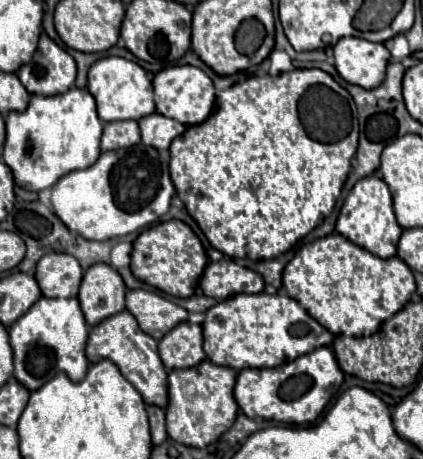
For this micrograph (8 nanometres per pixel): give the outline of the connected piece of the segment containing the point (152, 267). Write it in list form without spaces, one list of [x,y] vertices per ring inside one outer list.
[[[172,219],[148,227],[136,237],[130,269],[134,277],[168,295],[190,297],[196,291],[196,281],[200,279],[206,263],[208,263],[208,256],[196,233],[184,221]]]

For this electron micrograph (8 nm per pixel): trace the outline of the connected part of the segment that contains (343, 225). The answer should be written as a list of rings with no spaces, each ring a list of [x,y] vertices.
[[[376,175],[364,177],[352,187],[352,191],[348,193],[348,197],[340,209],[340,215],[336,221],[336,231],[340,235],[344,235],[346,239],[350,239],[352,243],[368,249],[370,253],[374,253],[382,259],[396,255],[396,243],[400,239],[402,227],[398,225],[396,217],[394,217],[390,189],[380,177],[376,177]]]

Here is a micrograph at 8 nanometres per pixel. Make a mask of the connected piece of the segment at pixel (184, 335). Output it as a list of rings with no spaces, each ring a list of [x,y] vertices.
[[[184,321],[170,329],[158,343],[160,359],[168,369],[194,367],[204,361],[202,349],[202,327],[190,321]]]

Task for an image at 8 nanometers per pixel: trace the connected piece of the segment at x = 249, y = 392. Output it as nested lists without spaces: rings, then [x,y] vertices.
[[[320,347],[280,367],[242,369],[236,377],[234,399],[250,419],[262,417],[280,423],[302,425],[318,419],[332,395],[338,391],[342,379],[344,373],[334,357],[334,351],[330,347]]]

